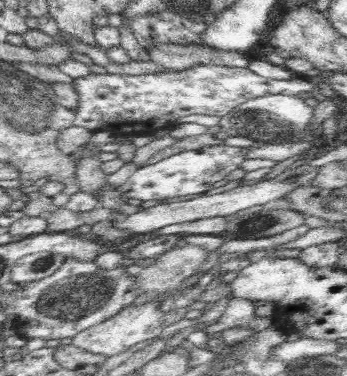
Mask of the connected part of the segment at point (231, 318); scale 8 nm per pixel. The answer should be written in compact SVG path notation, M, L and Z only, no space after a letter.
M238 297L230 299L224 314L215 321L215 324L204 328L207 335L235 327L247 326L255 319L255 310L260 303L255 304L255 301Z

